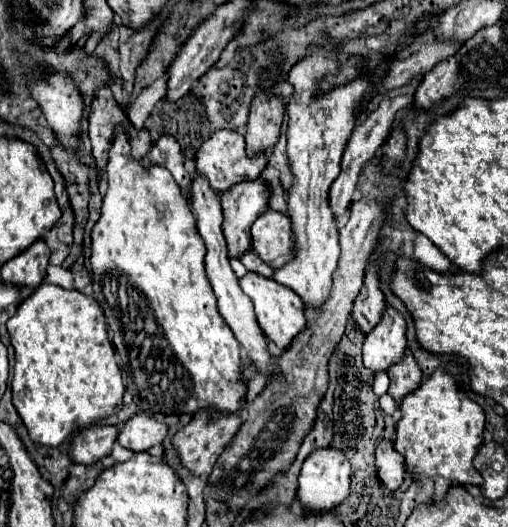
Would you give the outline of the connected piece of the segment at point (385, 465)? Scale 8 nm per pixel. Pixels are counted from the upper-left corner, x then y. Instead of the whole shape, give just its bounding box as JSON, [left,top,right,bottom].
[375,439,405,493]

